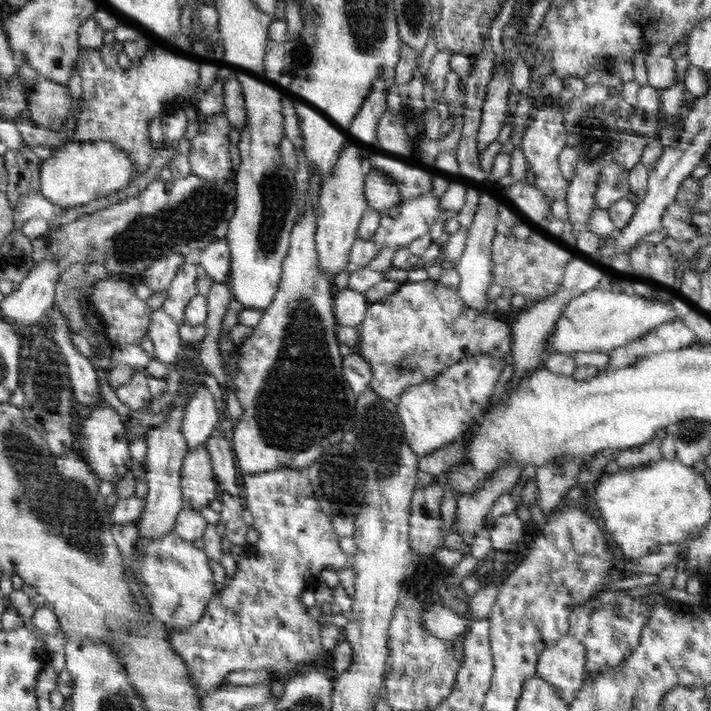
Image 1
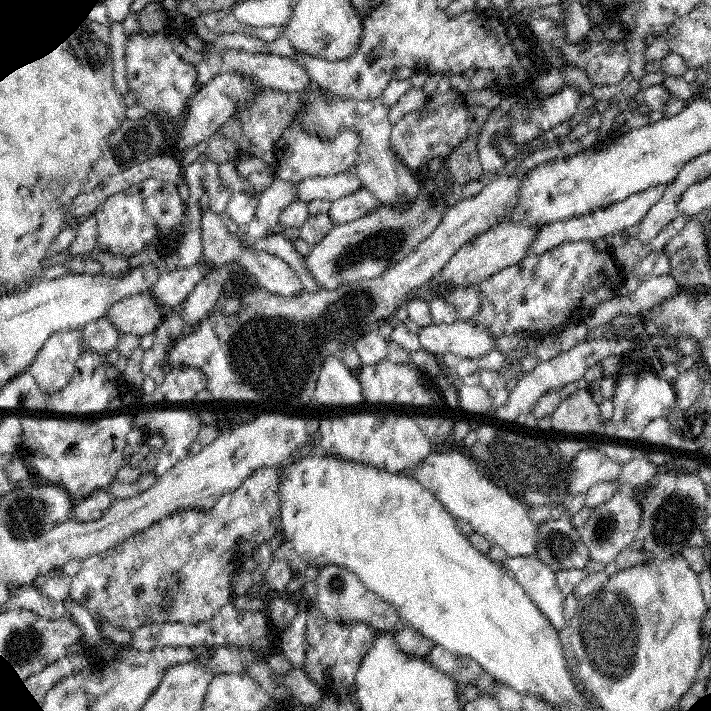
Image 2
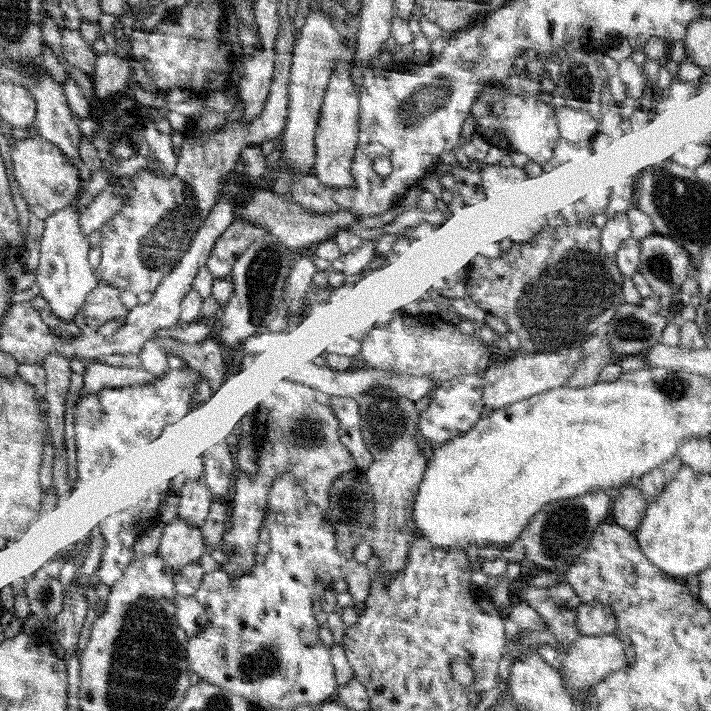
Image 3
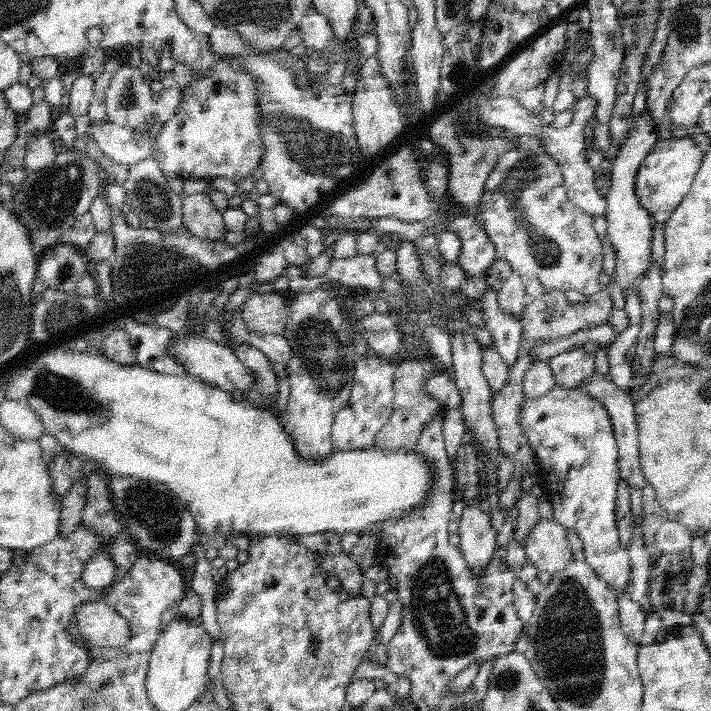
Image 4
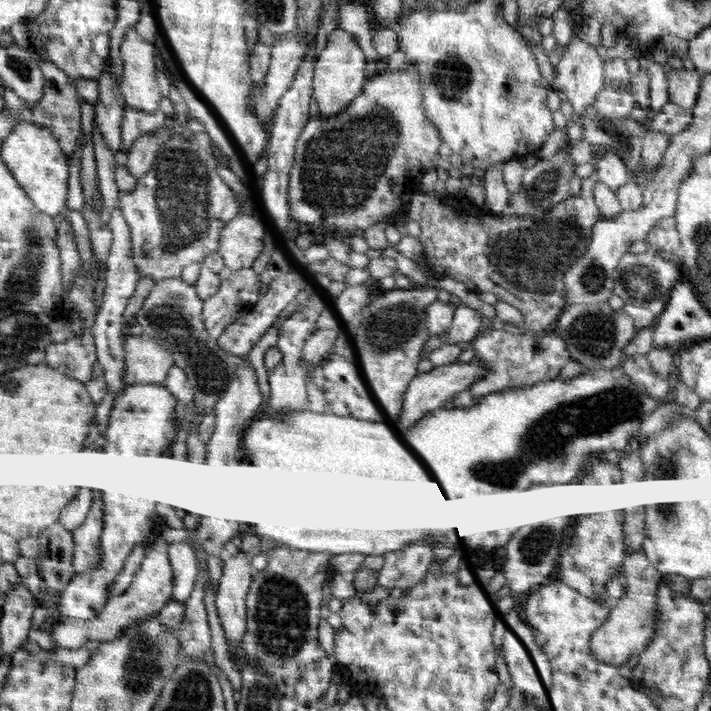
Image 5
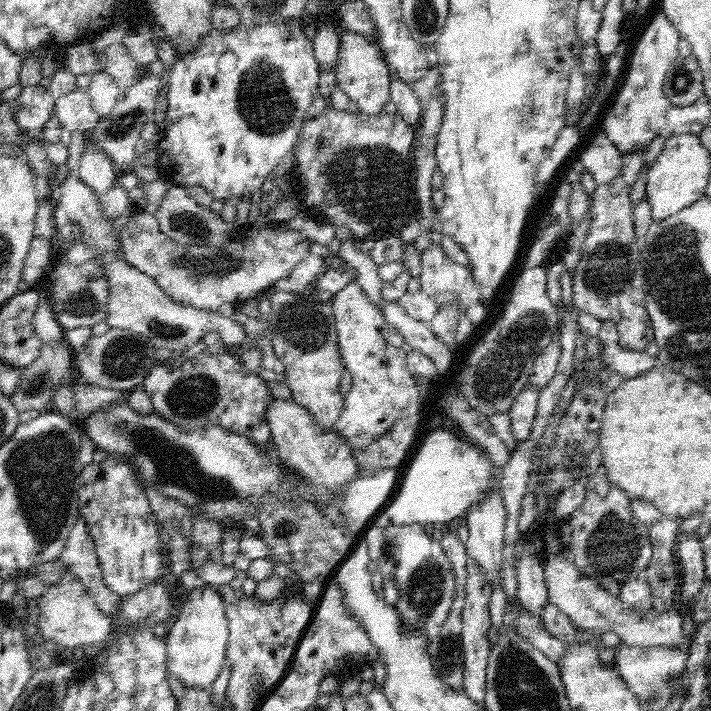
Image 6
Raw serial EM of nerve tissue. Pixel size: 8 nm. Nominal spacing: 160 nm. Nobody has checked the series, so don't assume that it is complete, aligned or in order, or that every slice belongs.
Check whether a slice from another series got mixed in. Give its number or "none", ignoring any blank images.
none

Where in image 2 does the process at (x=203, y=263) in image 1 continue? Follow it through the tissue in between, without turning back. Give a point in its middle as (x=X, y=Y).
(x=360, y=203)

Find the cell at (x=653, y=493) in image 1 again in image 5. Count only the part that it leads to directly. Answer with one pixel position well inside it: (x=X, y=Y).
(x=697, y=523)

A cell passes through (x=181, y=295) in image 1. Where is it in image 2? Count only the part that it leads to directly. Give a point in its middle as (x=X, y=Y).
(x=278, y=195)

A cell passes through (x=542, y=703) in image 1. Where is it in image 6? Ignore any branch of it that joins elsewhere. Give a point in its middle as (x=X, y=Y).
(x=195, y=647)

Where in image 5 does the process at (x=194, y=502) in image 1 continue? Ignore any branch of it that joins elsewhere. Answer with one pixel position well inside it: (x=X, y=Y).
(x=153, y=585)

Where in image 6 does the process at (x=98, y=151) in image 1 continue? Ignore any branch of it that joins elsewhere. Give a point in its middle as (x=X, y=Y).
(x=677, y=179)

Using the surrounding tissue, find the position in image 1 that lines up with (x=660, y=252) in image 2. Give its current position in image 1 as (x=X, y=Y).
(x=434, y=54)

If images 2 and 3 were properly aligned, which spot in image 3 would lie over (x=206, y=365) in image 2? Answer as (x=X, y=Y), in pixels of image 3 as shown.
(x=273, y=487)

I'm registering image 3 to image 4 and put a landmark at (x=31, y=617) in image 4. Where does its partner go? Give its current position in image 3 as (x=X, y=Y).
(x=684, y=644)

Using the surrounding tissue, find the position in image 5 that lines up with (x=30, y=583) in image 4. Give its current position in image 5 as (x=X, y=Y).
(x=669, y=609)

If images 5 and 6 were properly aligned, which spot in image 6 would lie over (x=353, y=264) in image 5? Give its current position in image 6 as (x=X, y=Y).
(x=359, y=278)

